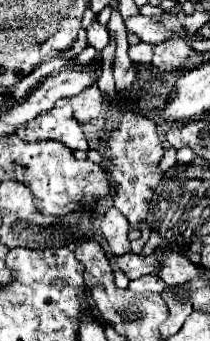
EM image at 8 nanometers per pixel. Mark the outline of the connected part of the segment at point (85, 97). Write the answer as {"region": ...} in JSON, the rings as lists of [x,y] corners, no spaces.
{"region":[[[90,85],[86,91],[78,93],[76,97],[70,97],[68,103],[72,105],[74,109],[74,117],[80,121],[80,123],[86,123],[86,121],[98,121],[106,115],[108,111],[108,101],[106,97],[102,97],[98,85]]]}

